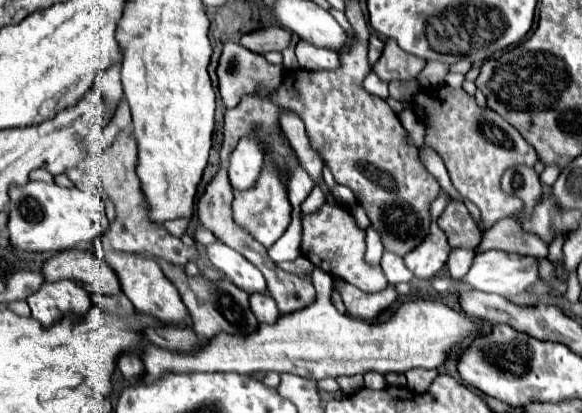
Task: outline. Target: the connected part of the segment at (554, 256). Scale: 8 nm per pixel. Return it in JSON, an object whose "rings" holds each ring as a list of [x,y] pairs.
{"rings":[[[556,236],[554,240],[549,245],[549,254],[547,256],[547,259],[552,263],[560,263],[563,257],[562,254],[562,246],[564,243],[564,237],[563,236]]]}

